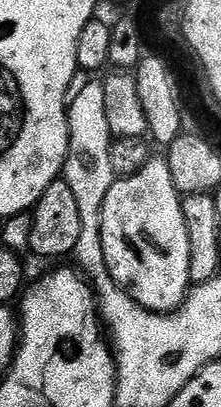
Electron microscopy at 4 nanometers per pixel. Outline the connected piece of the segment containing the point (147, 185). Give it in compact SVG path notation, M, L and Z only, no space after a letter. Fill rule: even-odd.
M151 157L147 165L143 165L143 169L117 177L103 201L100 216L101 240L109 275L121 290L149 311L176 311L191 290L191 245L187 241L187 221L183 217L182 198L181 192L175 189L175 181L171 181L168 158Z

